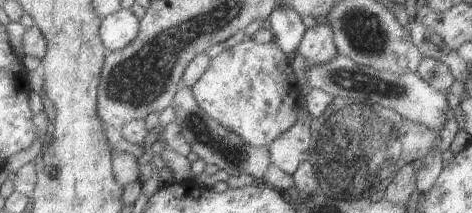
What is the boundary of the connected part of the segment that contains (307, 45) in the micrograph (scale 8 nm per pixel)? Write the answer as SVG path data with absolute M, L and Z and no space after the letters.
M319 24L306 29L303 40L296 51L310 65L323 65L340 55L334 43L332 27Z

